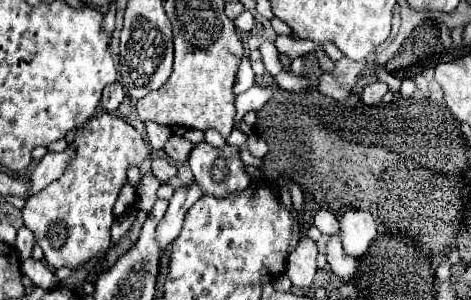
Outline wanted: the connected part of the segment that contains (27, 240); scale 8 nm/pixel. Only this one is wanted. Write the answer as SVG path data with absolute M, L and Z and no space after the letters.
M20 227L20 229L18 229L18 237L16 237L16 249L20 251L22 261L30 257L32 245L34 245L34 235L32 235L32 231L26 229L26 227Z

